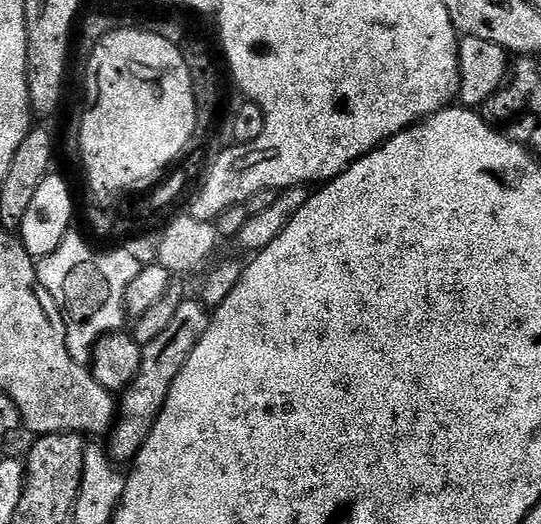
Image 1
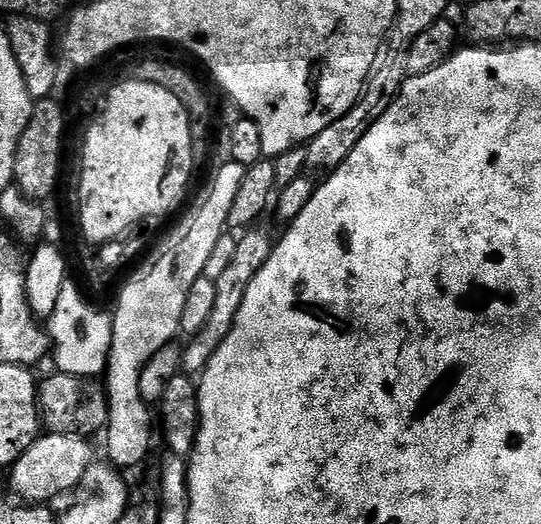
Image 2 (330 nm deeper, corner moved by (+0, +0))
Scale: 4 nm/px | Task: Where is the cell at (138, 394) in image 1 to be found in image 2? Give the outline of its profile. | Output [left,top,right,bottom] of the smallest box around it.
[182,226,274,374]

